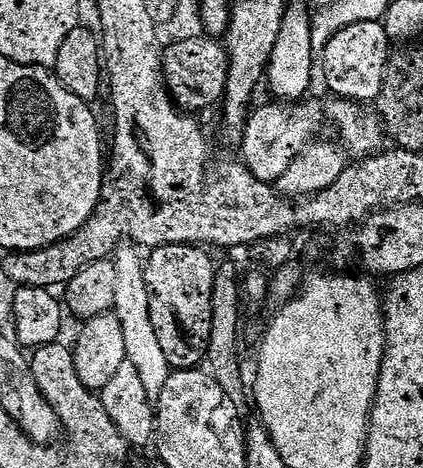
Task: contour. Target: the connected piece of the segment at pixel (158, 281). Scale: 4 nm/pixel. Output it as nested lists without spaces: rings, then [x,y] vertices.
[[[163,245],[145,260],[144,278],[150,298],[150,319],[169,359],[192,357],[196,345],[207,347],[212,325],[212,293],[216,263],[195,245]]]

